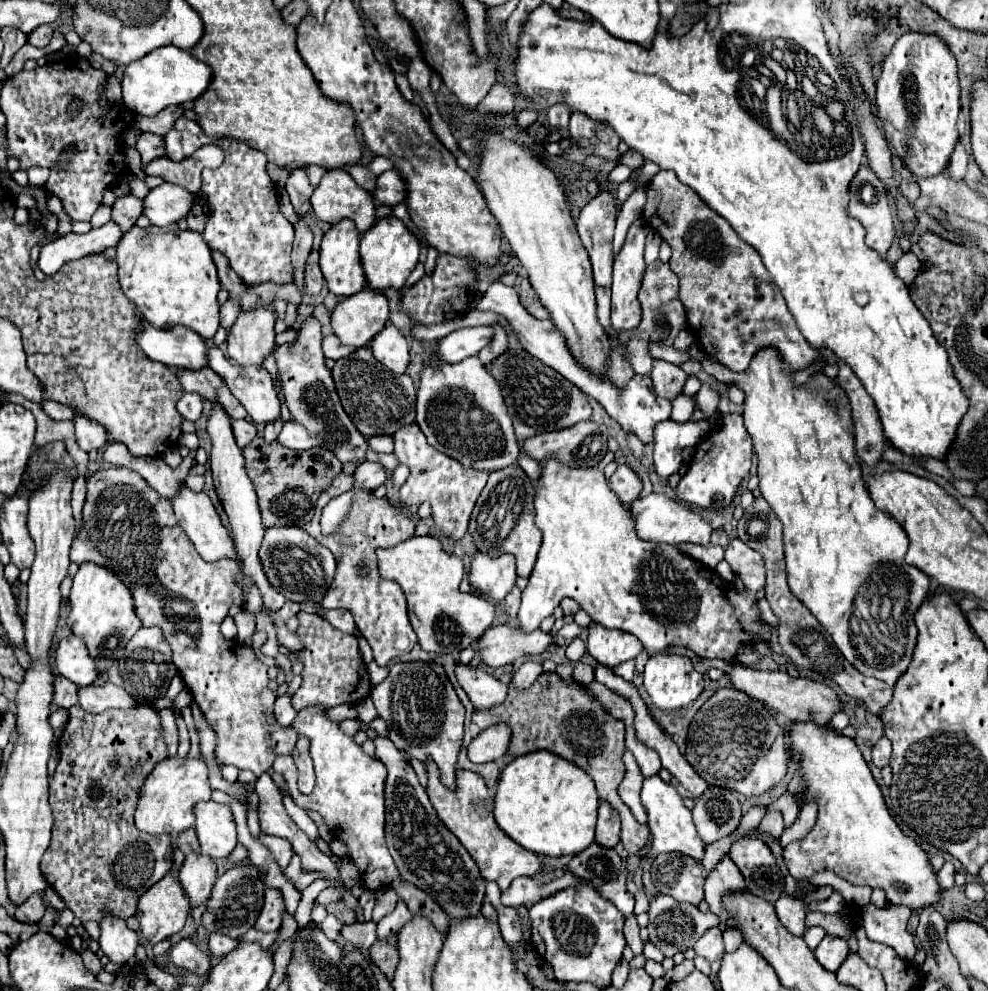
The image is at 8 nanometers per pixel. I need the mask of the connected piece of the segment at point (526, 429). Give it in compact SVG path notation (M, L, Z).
M509 350L507 354L499 356L491 366L491 374L501 384L517 440L527 440L543 432L563 430L579 420L591 420L591 406L585 394L575 384L559 376L553 368L547 368L541 364L541 360L529 356L525 350Z

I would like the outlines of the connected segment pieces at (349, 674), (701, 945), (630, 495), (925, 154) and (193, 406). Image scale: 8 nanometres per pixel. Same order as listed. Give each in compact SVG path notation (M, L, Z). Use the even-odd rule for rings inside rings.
M300 611L297 618L299 638L305 640L305 652L299 654L305 668L301 674L303 684L293 696L295 710L303 710L309 704L325 704L333 708L339 704L357 704L365 700L371 694L371 682L369 682L367 666L357 648L357 638L353 634L345 634L333 628L327 620L315 614ZM361 666L363 666L363 676L361 676ZM361 680L363 680L363 686L361 686Z
M711 928L707 930L697 942L695 942L695 952L703 958L707 958L709 962L717 960L723 954L723 932L721 928Z
M621 464L615 474L609 478L609 484L613 488L613 492L625 502L625 504L631 504L633 500L639 498L641 490L643 490L643 482L641 478L631 470L631 466L627 464Z
M905 32L881 64L877 78L877 118L895 156L917 176L941 172L959 140L959 82L955 56L941 36Z
M183 394L181 400L177 402L177 410L183 418L195 422L201 416L203 400L201 400L201 396L195 396L195 394Z

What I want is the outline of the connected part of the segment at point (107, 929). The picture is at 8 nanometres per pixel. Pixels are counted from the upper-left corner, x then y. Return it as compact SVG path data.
M105 914L99 920L99 946L115 964L127 964L131 956L135 956L135 948L139 944L139 934L129 930L125 920Z

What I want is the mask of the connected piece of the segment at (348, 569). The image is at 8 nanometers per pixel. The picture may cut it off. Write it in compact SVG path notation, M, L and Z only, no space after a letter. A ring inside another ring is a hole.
M339 472L339 476L333 478L327 490L321 492L317 506L315 506L315 518L311 518L309 524L305 524L305 530L317 538L323 546L327 546L335 560L337 560L337 576L333 578L333 584L329 586L329 592L325 592L321 606L331 608L347 608L357 624L357 630L367 638L373 658L379 666L387 666L395 656L401 652L409 652L417 644L417 634L413 632L409 618L407 618L407 604L405 594L401 592L401 586L393 580L381 580L379 568L377 568L377 556L375 548L391 548L411 536L415 536L417 524L403 514L399 508L395 508L387 498L377 498L371 490L355 490L353 504L349 510L349 516L343 520L341 528L333 534L323 534L319 526L319 516L323 506L343 494L355 488L353 476Z

